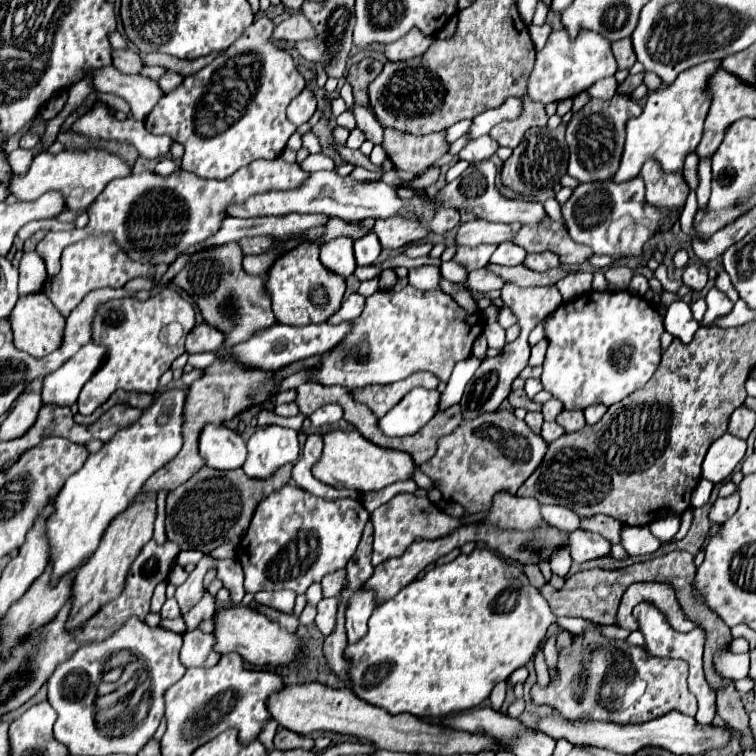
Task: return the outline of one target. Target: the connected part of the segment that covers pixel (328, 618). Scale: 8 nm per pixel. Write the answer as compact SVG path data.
M323 598L318 603L318 615L316 615L316 625L318 629L328 635L334 629L334 621L338 610L337 598Z

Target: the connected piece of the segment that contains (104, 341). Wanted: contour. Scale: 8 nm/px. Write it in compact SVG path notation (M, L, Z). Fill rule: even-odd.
M172 287L162 289L156 297L146 301L138 301L136 297L122 297L100 303L92 321L92 341L106 347L108 357L102 363L102 369L94 373L80 391L80 413L90 415L116 389L154 393L160 375L170 369L172 361L180 353L184 353L184 335L188 335L194 323L194 307Z

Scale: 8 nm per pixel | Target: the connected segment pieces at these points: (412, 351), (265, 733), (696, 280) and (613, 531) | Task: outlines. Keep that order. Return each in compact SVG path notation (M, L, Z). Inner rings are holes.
M406 285L398 293L377 291L366 299L366 307L362 315L354 321L354 329L322 359L320 371L314 377L314 381L320 381L322 385L342 385L346 389L366 387L366 385L386 385L400 379L410 377L416 371L430 371L440 377L440 381L448 381L454 365L460 359L466 359L472 353L472 345L480 335L480 325L484 329L484 321L480 321L480 315L466 313L448 293L444 293L440 287L430 291L418 291L412 285ZM474 321L474 337L470 337Z
M268 723L264 729L262 729L262 733L258 735L258 739L262 741L262 745L268 749L268 751L272 751L274 749L274 733L276 733L276 727L278 727L278 723Z
M690 263L690 265L686 267L684 275L682 275L682 281L684 281L684 285L688 285L688 287L692 287L692 289L702 291L704 285L706 285L706 281L708 281L708 273L698 273L698 267Z
M598 515L598 517L582 517L580 519L580 529L600 533L606 537L610 543L620 543L620 523L608 515Z

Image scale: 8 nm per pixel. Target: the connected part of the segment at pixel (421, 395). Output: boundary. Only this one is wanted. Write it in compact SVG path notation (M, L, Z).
M412 389L398 405L394 405L382 419L378 419L378 427L390 437L412 435L438 413L440 397L442 393L438 389Z

